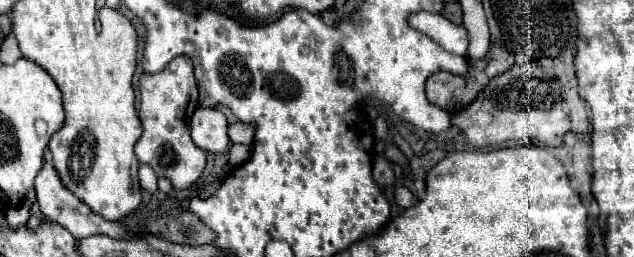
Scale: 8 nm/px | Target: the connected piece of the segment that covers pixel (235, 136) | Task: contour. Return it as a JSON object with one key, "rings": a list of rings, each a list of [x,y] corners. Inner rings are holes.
{"rings":[[[233,123],[229,125],[229,137],[233,143],[243,143],[243,145],[251,145],[253,143],[253,127],[247,123]]]}

